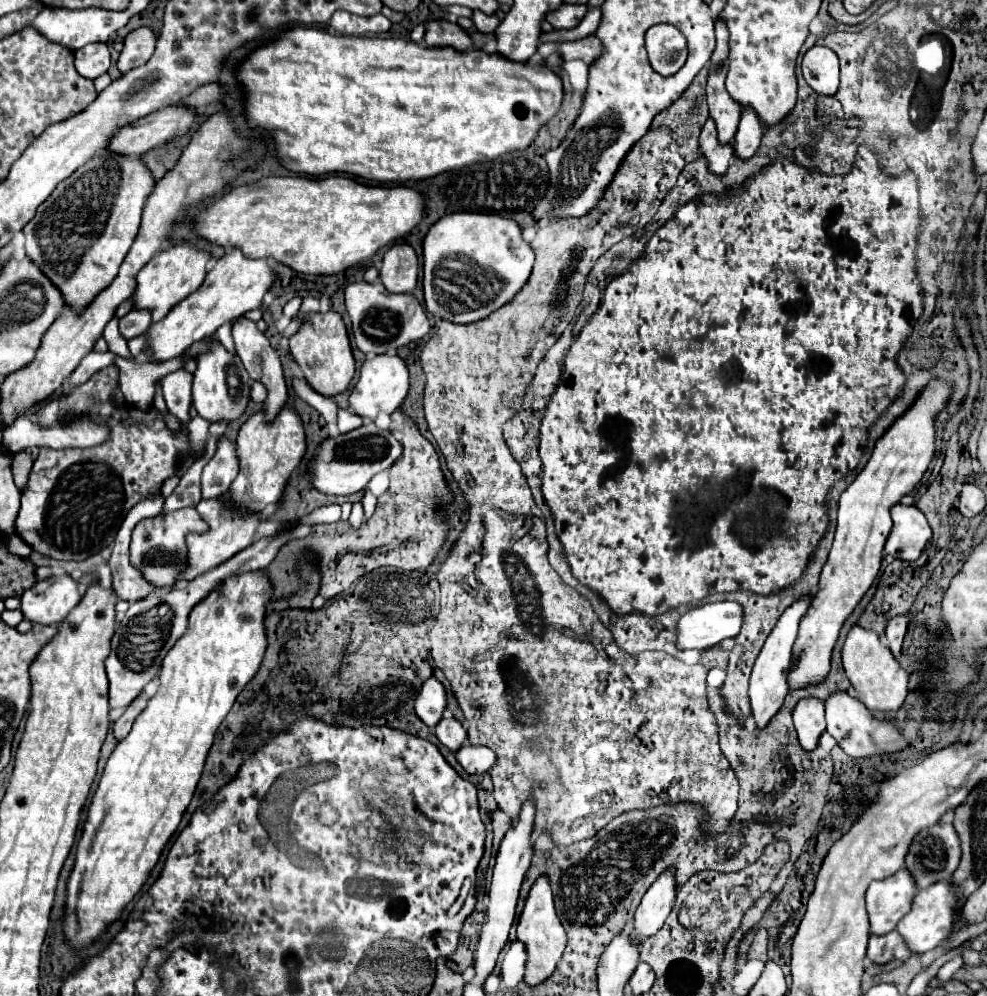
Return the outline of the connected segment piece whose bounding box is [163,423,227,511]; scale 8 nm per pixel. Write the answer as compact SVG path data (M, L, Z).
M223 423L211 425L209 431L211 431L211 435L209 435L209 445L207 445L207 455L203 459L195 461L195 465L191 465L187 469L187 473L181 477L181 483L165 499L163 511L175 511L175 509L183 509L183 507L195 507L201 501L201 471L203 471L203 467L207 465L207 461L215 453L215 437L219 433L225 433L227 425L223 425Z

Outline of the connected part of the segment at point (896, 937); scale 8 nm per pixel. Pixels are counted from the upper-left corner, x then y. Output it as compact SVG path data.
M891 931L883 937L871 935L869 937L869 947L867 947L867 959L875 965L887 965L889 961L901 959L905 961L911 953L905 947L905 941L897 931Z

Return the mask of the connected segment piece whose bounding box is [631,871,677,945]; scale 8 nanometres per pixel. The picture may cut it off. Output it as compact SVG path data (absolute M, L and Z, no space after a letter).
M671 871L663 873L663 877L659 877L649 891L645 893L641 905L635 911L635 919L633 919L633 931L631 931L631 943L633 945L641 945L647 937L655 935L659 931L659 927L663 927L665 919L671 913L677 889L675 889L675 877Z

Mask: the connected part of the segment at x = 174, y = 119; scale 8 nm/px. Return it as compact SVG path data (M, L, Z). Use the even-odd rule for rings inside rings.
M183 105L161 109L159 113L151 113L151 117L141 117L139 121L127 125L127 129L115 133L115 137L111 137L111 145L107 145L107 151L137 159L149 149L155 149L165 141L187 133L195 125L195 121L195 111Z

